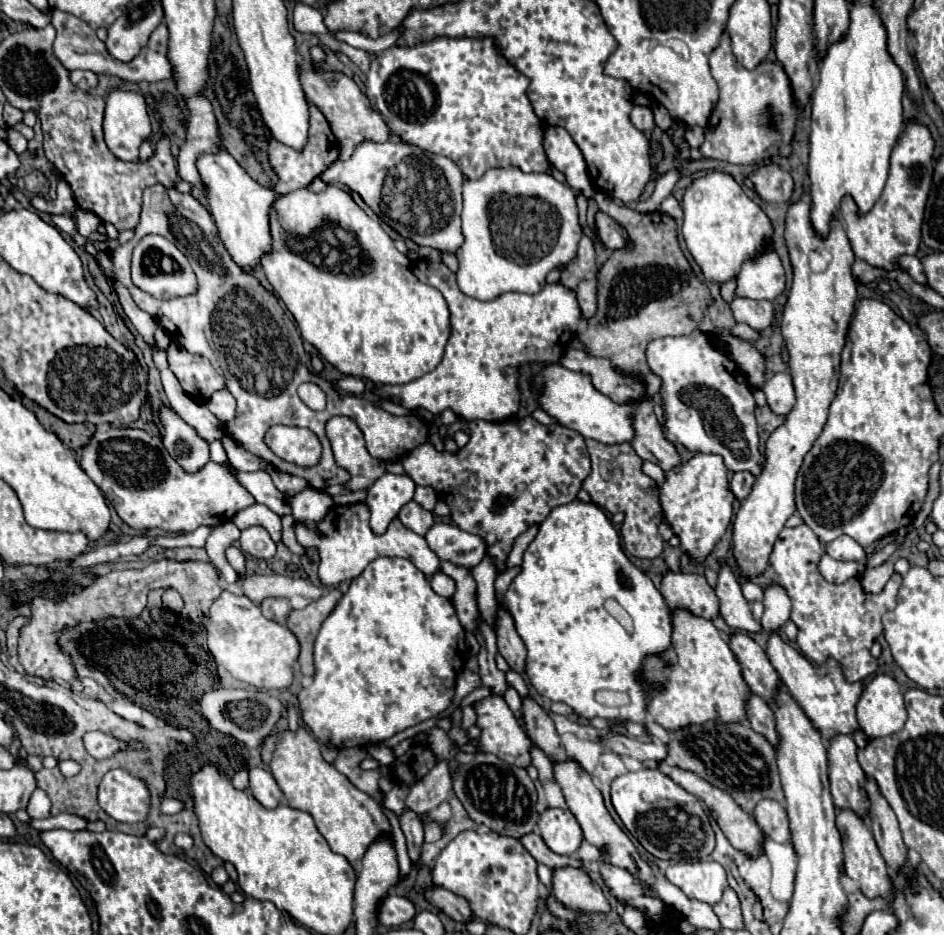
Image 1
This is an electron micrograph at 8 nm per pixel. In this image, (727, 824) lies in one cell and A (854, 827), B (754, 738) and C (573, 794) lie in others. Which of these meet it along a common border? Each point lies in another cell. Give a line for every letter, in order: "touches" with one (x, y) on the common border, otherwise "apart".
A: apart
B: touches (711, 785)
C: apart

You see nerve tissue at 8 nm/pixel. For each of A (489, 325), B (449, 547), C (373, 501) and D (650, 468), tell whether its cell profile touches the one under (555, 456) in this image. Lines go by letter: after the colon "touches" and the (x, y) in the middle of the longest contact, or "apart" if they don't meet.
A: touches (492, 421)
B: touches (472, 533)
C: touches (411, 478)
D: apart

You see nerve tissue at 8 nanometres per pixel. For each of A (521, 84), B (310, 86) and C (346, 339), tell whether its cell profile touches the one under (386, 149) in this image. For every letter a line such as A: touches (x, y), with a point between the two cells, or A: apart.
A: touches (434, 154)
B: touches (362, 143)
C: touches (334, 184)

